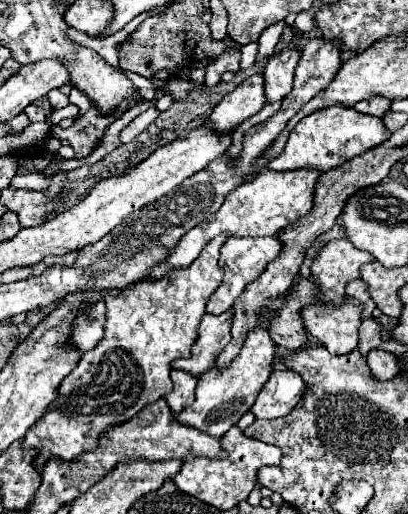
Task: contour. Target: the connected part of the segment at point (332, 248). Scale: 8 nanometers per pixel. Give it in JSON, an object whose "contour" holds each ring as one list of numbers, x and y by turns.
{"contour":[[337,239,327,243,311,265,311,273,319,283,321,299,327,303,345,303,345,285,361,277,361,265,371,263,375,257,367,251,353,247,349,239]]}

